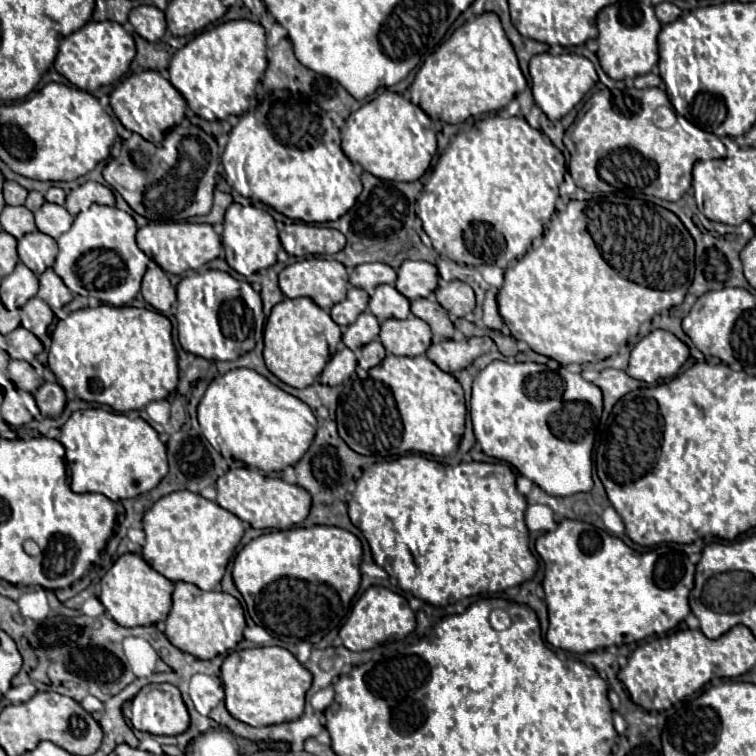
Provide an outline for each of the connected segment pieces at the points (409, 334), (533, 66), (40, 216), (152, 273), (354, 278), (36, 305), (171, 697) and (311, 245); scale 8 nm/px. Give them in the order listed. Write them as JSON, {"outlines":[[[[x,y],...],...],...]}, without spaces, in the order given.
{"outlines":[[[[409,315],[407,319],[387,319],[381,323],[379,339],[387,353],[393,355],[423,355],[431,345],[431,329],[429,325]]],[[[574,53],[533,55],[529,61],[529,73],[533,81],[535,103],[551,121],[565,117],[583,99],[583,95],[597,83],[597,72],[593,63],[587,57]]],[[[43,203],[35,211],[35,223],[37,223],[37,229],[41,233],[57,239],[59,235],[63,235],[73,225],[73,215],[61,205]]],[[[153,261],[149,263],[147,273],[143,277],[141,293],[143,293],[145,301],[161,313],[169,311],[171,305],[175,303],[175,289],[171,287],[171,283],[167,279],[167,273]]],[[[361,263],[349,275],[349,281],[355,287],[365,289],[369,295],[377,285],[383,285],[383,283],[395,285],[395,279],[397,279],[397,273],[385,263]]],[[[39,297],[29,299],[25,303],[25,307],[21,309],[21,325],[26,329],[30,329],[30,325],[33,325],[33,333],[41,339],[41,343],[45,347],[49,347],[49,343],[51,343],[47,327],[53,323],[53,317],[55,315],[49,309],[49,305]]],[[[171,683],[145,685],[133,699],[131,723],[151,735],[179,735],[189,727],[189,713],[181,693]]],[[[269,209],[269,213],[277,223],[281,245],[290,256],[332,255],[345,247],[341,231],[335,231],[326,225],[285,221],[285,217],[275,209]]]]}

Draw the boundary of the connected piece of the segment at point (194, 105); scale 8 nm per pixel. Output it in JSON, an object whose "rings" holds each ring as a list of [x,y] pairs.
{"rings":[[[237,19],[221,23],[213,29],[199,33],[191,39],[185,47],[181,47],[169,65],[169,81],[171,85],[185,97],[189,109],[207,121],[221,121],[229,115],[241,115],[247,111],[249,101],[255,95],[255,85],[259,83],[261,75],[265,73],[267,59],[265,59],[265,29],[259,23]]]}

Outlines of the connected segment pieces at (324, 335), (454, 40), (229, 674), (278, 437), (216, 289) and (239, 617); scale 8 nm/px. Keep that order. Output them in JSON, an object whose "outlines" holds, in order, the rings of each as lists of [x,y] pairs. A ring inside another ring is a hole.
{"outlines":[[[[309,297],[283,299],[273,307],[265,325],[265,349],[263,349],[265,365],[283,383],[303,389],[317,381],[325,363],[335,353],[339,341],[341,341],[339,325],[313,299]]],[[[483,13],[475,21],[469,21],[459,29],[455,29],[453,35],[423,61],[409,91],[411,91],[411,101],[419,105],[431,119],[441,119],[445,123],[463,123],[467,117],[507,107],[507,103],[527,87],[516,53],[501,27],[499,17],[495,13]]],[[[255,647],[255,649],[229,653],[221,665],[221,681],[225,687],[227,711],[235,719],[251,727],[265,727],[265,725],[295,721],[301,717],[303,707],[305,707],[305,693],[311,687],[311,673],[283,647]]],[[[233,369],[213,379],[197,407],[197,419],[215,423],[233,459],[265,473],[295,465],[309,449],[317,431],[317,419],[309,405],[253,369]]],[[[190,271],[177,285],[177,331],[187,353],[213,361],[233,361],[249,353],[263,337],[263,303],[259,293],[247,283],[223,271]]],[[[175,583],[173,609],[165,621],[167,639],[197,659],[213,659],[217,655],[227,655],[241,639],[245,629],[245,615],[241,603],[223,591],[201,591],[193,583]]]]}

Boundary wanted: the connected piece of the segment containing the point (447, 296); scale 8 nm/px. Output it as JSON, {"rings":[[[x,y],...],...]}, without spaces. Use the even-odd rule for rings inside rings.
{"rings":[[[449,281],[447,285],[437,287],[435,297],[447,313],[457,317],[465,317],[475,309],[475,293],[463,281]]]}

